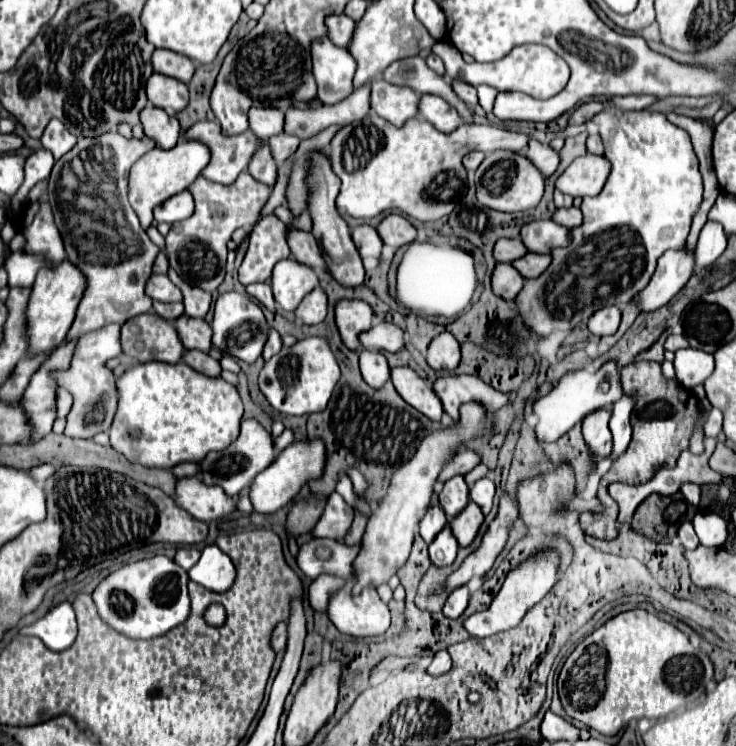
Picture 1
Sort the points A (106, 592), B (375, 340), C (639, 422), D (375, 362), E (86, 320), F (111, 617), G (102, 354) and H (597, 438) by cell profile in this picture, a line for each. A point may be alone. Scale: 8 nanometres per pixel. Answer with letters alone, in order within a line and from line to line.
A F
B
C
D
E
G
H

